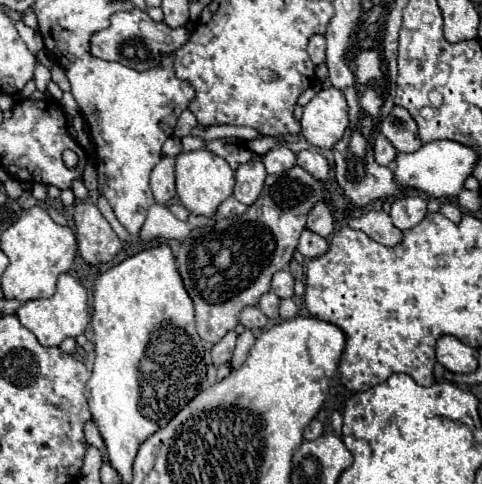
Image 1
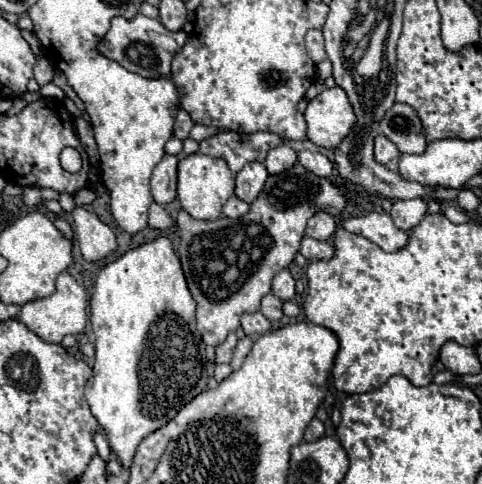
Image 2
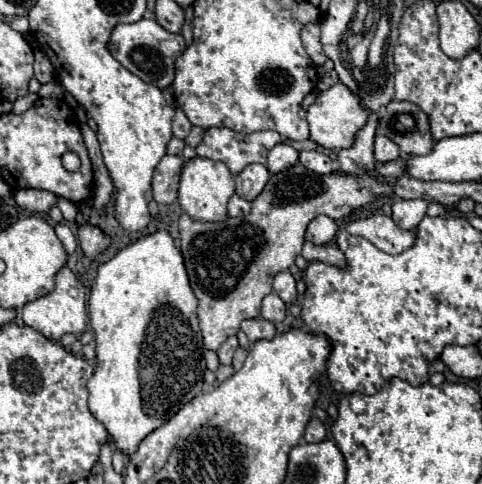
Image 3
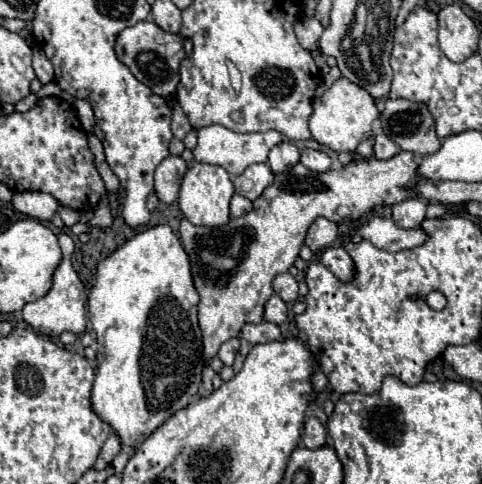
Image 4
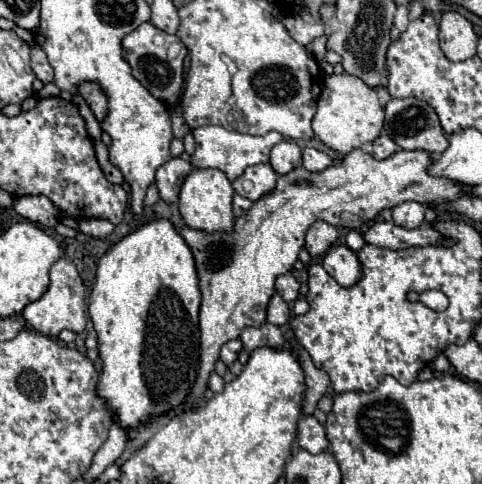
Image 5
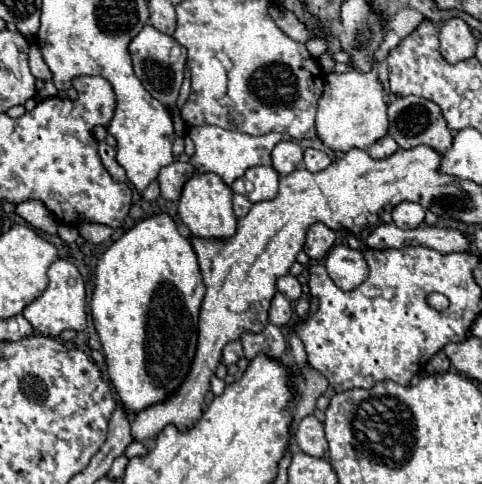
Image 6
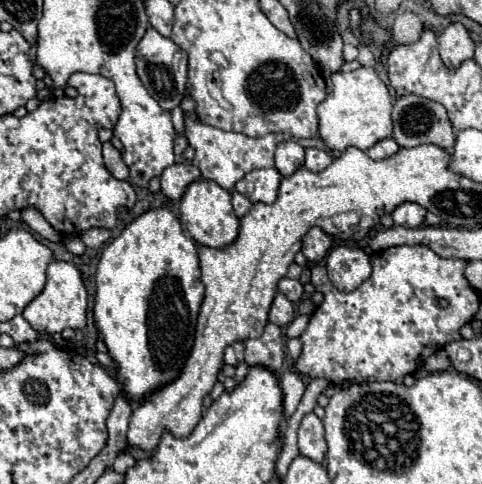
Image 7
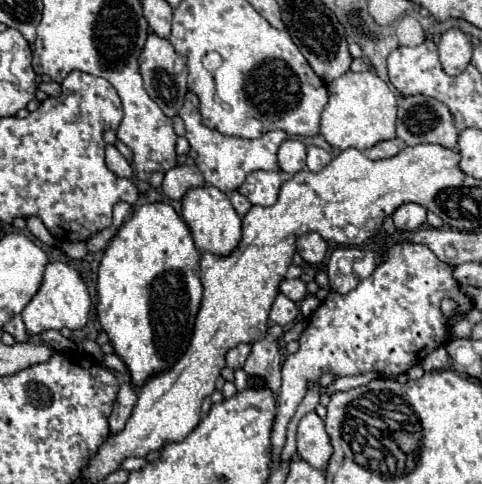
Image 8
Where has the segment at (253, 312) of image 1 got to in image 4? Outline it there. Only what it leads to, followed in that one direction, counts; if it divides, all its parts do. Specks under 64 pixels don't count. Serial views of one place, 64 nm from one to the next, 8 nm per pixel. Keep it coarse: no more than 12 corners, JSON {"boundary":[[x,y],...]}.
{"boundary":[[246,324],[242,338],[250,346],[282,340],[276,324]]}

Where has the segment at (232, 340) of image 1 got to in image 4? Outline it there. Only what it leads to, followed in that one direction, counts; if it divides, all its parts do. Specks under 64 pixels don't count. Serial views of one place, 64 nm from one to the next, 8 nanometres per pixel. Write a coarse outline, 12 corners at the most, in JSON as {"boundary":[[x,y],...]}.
{"boundary":[[230,338],[220,346],[218,358],[232,366],[240,348],[238,338]]}

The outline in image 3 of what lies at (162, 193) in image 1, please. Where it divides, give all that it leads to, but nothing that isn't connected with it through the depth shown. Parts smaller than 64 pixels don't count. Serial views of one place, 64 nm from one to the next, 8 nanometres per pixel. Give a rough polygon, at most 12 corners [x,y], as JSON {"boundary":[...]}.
{"boundary":[[164,156],[154,170],[158,204],[172,204],[184,160]]}

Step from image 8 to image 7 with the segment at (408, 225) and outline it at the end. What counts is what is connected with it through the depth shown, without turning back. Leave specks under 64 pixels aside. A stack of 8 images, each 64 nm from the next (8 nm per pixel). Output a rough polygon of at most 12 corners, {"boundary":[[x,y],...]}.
{"boundary":[[404,202],[392,212],[394,224],[422,226],[426,210]]}

